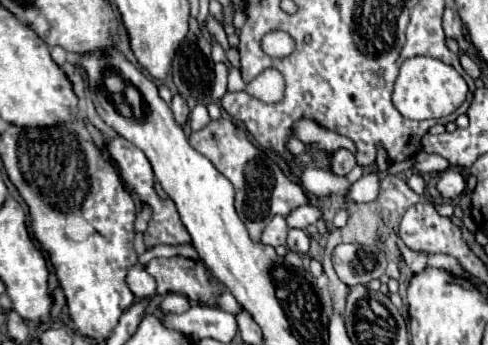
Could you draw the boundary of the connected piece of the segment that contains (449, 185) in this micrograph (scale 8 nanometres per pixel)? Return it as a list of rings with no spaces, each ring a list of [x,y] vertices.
[[[449,168],[449,170],[439,174],[437,190],[441,192],[443,198],[457,198],[465,190],[465,180],[463,180],[463,176],[457,170]]]

